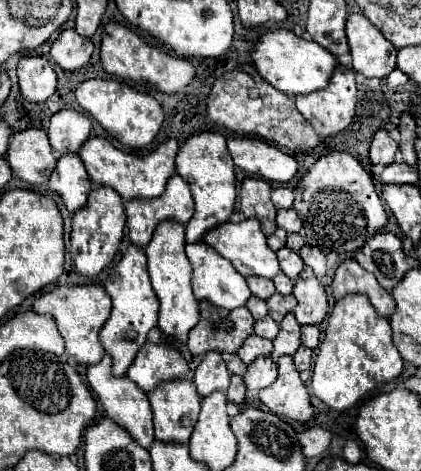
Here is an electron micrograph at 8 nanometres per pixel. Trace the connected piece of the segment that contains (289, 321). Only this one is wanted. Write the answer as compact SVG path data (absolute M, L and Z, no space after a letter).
M286 314L284 320L280 322L280 332L274 338L274 350L272 350L272 360L276 362L284 354L294 354L300 346L300 324L296 322L294 314Z

